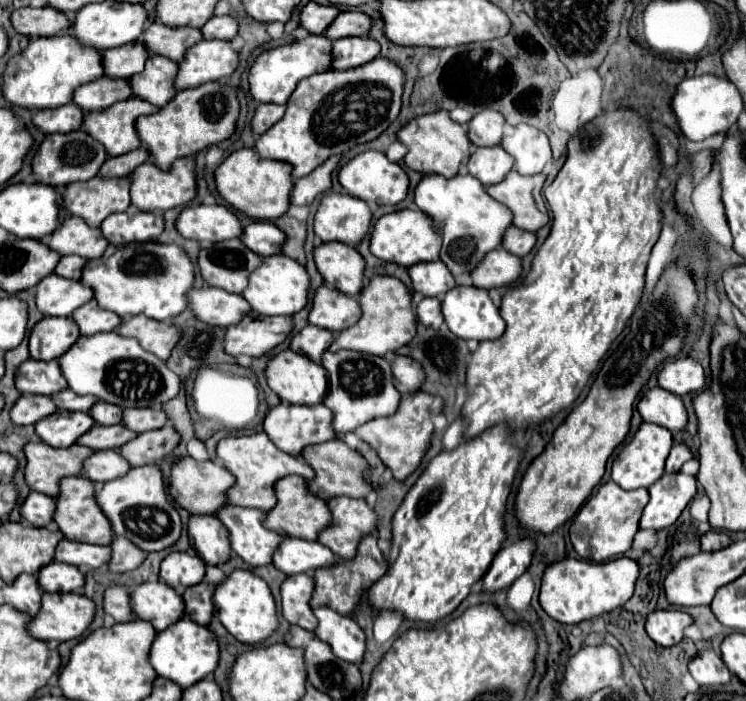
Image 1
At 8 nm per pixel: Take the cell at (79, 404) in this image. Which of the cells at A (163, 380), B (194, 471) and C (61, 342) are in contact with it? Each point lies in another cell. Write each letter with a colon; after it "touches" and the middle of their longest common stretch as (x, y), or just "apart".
A: touches (81, 394)
B: apart
C: apart

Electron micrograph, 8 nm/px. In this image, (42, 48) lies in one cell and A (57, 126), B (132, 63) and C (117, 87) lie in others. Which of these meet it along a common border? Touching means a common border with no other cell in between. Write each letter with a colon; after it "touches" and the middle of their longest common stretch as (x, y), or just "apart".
A: touches (54, 107)
B: touches (102, 64)
C: touches (83, 84)

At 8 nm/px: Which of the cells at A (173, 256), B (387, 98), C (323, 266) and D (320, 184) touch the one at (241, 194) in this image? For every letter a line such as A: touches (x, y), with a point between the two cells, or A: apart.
A: apart
B: touches (276, 160)
C: apart
D: touches (290, 193)

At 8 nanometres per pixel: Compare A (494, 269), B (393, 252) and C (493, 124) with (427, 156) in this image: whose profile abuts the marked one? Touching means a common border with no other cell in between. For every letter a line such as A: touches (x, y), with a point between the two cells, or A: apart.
A: apart
B: apart
C: touches (468, 137)

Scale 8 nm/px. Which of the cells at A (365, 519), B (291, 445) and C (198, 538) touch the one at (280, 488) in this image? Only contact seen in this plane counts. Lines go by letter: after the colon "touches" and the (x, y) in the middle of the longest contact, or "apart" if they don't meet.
A: touches (329, 520)
B: apart
C: apart

